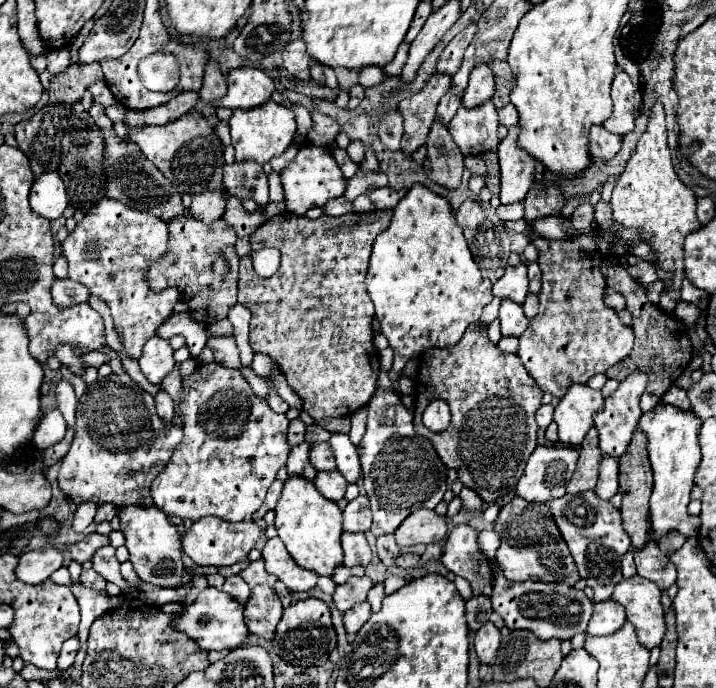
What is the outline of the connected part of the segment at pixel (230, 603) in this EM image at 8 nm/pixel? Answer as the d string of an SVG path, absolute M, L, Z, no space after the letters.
M206 588L196 596L196 600L190 606L182 606L172 620L172 628L178 632L184 632L188 638L192 638L202 650L234 650L242 646L244 638L248 636L248 628L244 624L244 610L242 606L226 596L222 590Z

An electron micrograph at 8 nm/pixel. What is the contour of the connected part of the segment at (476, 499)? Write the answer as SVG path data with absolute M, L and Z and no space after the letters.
M462 488L462 492L460 492L460 498L462 498L462 502L464 502L464 506L466 508L470 508L472 512L476 512L480 506L482 506L482 498L474 492L474 490L470 490L470 488Z

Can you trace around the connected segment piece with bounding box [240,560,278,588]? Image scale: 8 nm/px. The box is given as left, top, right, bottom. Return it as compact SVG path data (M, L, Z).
M256 560L256 562L250 562L250 566L248 568L244 568L242 572L240 572L240 576L246 580L246 584L250 586L250 588L254 588L254 586L258 586L258 584L268 584L268 586L274 586L276 584L276 576L272 576L272 574L268 574L266 572L266 568L264 568L264 560Z

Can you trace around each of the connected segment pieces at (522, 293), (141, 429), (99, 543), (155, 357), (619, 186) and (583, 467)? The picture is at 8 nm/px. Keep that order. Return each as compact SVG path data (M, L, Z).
M526 264L508 266L504 276L494 284L492 294L498 298L508 298L516 304L524 304L528 294L528 276L526 276Z
M110 374L112 378L100 378L94 384L86 386L86 392L78 400L76 410L76 434L68 454L62 460L58 486L62 488L64 496L76 504L94 502L94 504L114 504L122 506L144 506L148 508L152 502L150 484L158 472L162 472L164 464L170 460L176 446L182 442L182 428L164 422L154 408L154 398L146 390L142 390L128 374Z
M94 532L94 534L84 536L80 542L72 544L70 546L70 552L72 552L72 558L82 564L86 560L92 560L92 556L96 554L96 550L102 548L102 546L108 546L108 544L110 544L108 536L102 536L102 534L96 534Z
M154 336L148 340L148 344L144 346L142 356L138 358L140 370L142 374L152 382L152 384L160 384L162 378L174 368L174 358L172 358L172 348L168 344L168 340Z
M656 102L650 114L646 132L640 136L638 146L628 160L626 170L616 182L612 194L612 214L618 224L624 228L638 228L642 242L646 242L654 252L654 264L672 274L672 286L668 296L678 302L684 278L684 240L690 232L700 228L696 218L696 196L694 192L680 182L674 172L670 150L666 144L666 124L662 104Z
M592 428L580 446L578 468L566 490L570 494L594 490L594 486L598 482L598 472L600 472L600 460L602 460L602 450L598 446L598 432L596 432L596 428Z

